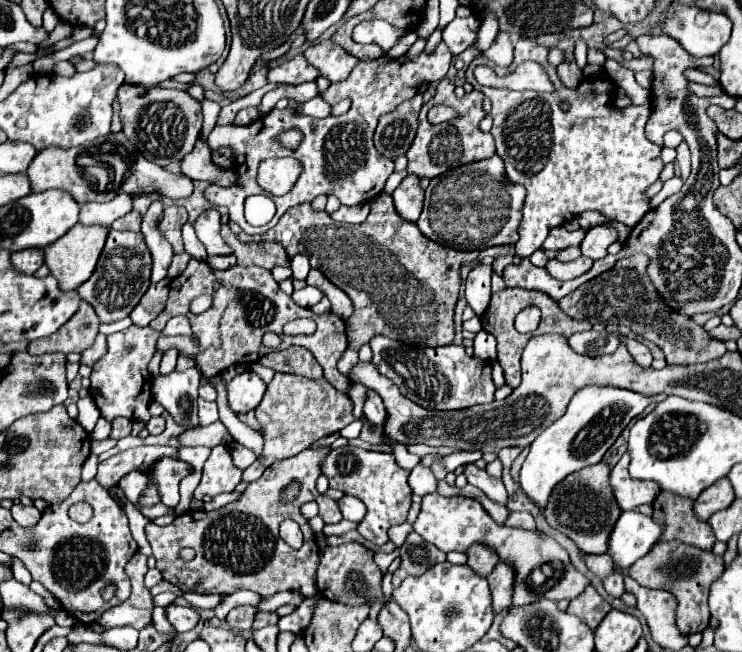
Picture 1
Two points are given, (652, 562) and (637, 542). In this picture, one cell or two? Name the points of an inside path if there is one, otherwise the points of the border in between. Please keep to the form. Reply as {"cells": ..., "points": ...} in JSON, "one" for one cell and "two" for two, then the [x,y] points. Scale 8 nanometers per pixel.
{"cells":"two","points":[[626,570],[629,567],[631,567],[631,565],[635,563],[637,559],[644,557],[651,550],[651,547],[655,545],[655,543],[659,542]]}

